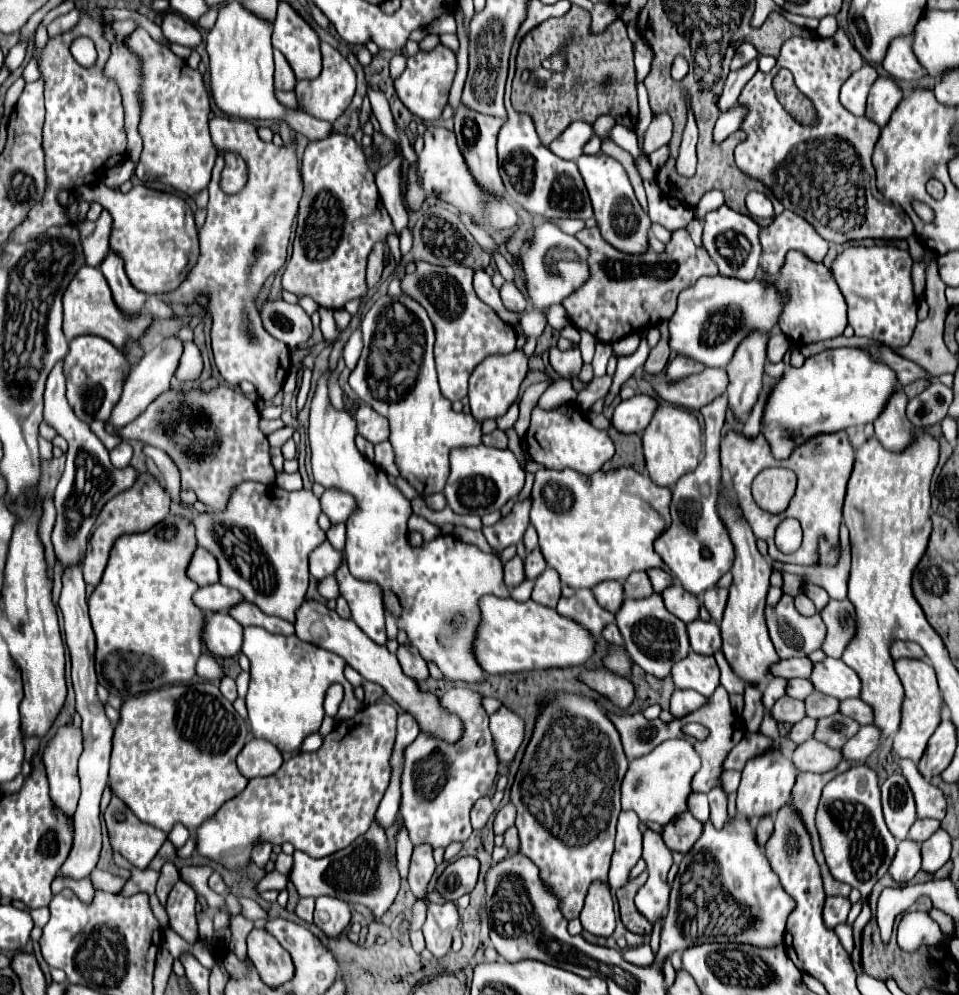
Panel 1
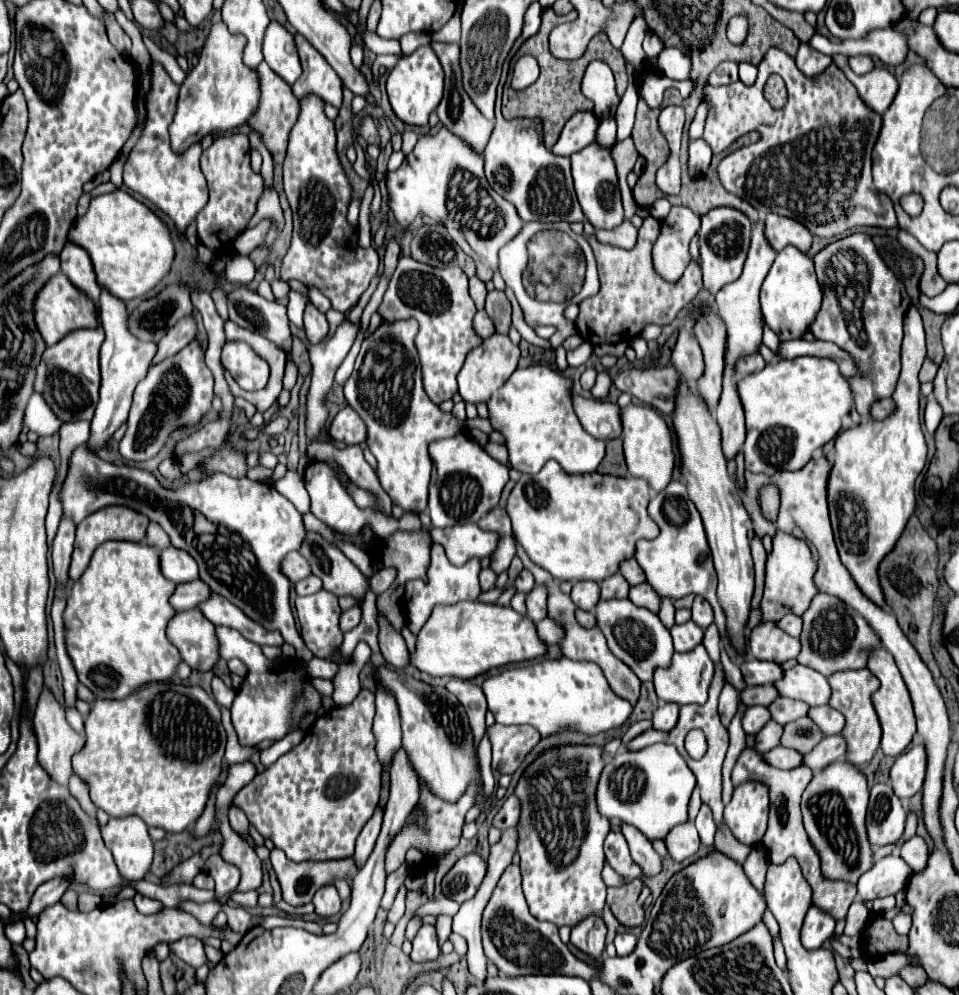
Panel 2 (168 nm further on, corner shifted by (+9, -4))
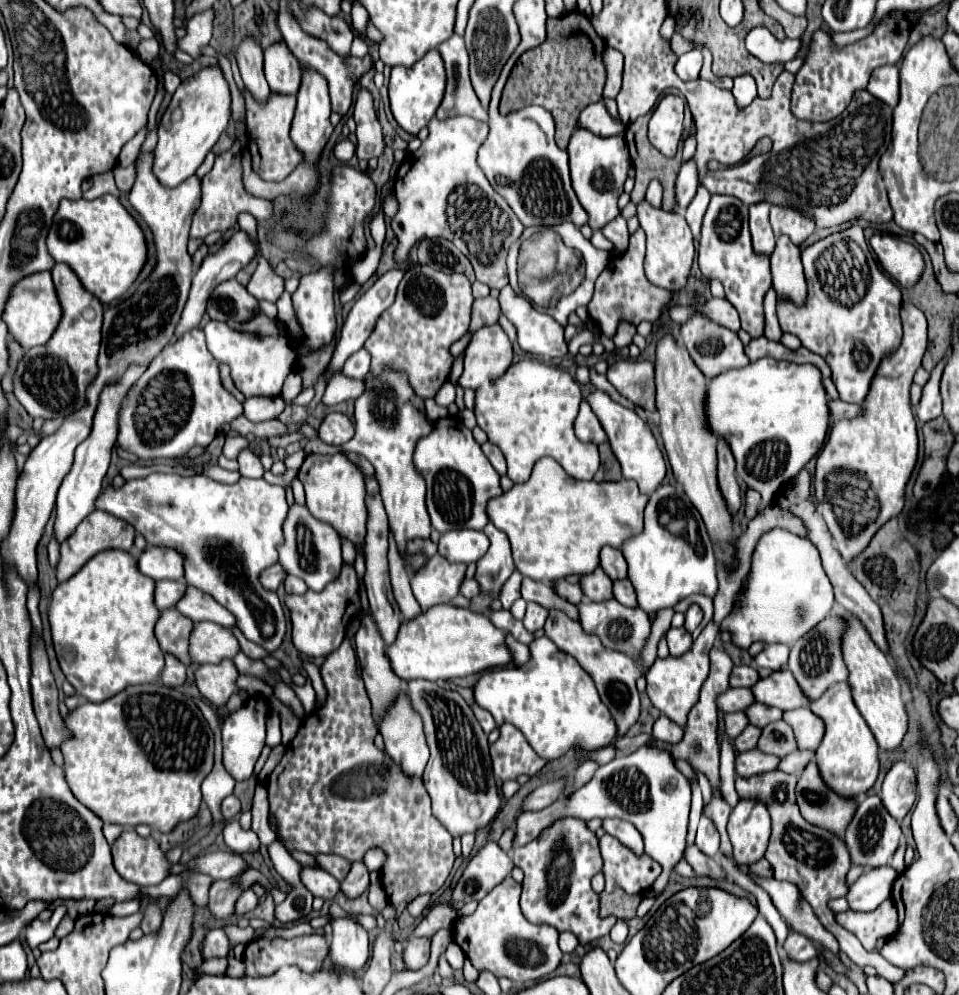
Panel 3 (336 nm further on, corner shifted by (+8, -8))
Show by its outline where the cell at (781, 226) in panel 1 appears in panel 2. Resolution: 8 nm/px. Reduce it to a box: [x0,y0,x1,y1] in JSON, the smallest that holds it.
[766,215,812,253]

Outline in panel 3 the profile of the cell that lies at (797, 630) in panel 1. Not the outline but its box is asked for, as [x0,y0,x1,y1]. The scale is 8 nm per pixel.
[755,643,789,671]

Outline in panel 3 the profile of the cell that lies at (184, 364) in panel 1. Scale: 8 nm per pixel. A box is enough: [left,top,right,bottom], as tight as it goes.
[117,329,243,459]

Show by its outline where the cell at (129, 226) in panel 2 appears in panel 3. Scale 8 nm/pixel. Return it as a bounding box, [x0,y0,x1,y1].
[47,195,147,303]

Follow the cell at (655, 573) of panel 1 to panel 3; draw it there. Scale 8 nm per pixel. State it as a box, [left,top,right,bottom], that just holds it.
[601,547,627,579]

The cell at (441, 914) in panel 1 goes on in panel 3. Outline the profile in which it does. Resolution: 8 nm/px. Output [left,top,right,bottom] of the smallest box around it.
[403,937,431,969]

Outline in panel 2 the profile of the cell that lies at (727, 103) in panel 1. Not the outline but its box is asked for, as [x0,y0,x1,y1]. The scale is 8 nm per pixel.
[688,105,708,141]

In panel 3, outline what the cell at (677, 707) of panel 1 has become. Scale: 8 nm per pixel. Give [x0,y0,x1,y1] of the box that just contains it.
[653,715,683,743]

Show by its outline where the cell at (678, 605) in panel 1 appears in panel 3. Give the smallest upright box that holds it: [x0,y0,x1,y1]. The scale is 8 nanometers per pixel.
[613,579,637,607]

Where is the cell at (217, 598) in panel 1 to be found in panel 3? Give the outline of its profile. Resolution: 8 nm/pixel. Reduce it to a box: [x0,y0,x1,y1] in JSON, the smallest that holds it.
[155,581,187,611]

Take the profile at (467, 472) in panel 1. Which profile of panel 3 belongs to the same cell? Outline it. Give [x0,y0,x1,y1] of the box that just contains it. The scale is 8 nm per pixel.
[413,415,503,533]

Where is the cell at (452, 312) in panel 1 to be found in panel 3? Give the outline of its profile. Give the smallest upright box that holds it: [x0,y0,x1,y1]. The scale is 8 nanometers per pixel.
[365,265,473,399]

